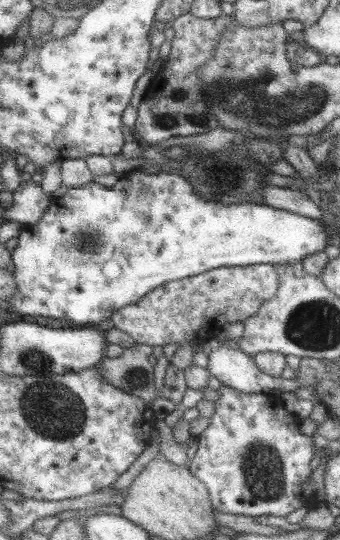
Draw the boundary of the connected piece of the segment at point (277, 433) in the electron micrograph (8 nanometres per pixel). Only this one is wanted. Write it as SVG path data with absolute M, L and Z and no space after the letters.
M217 387L219 397L214 402L214 414L208 427L197 437L198 449L189 468L210 491L218 512L246 515L285 517L299 507L314 503L315 487L311 480L309 460L313 457L312 438L299 432L300 419L285 409L280 396L270 393L243 393L232 387Z

